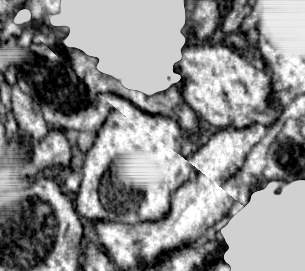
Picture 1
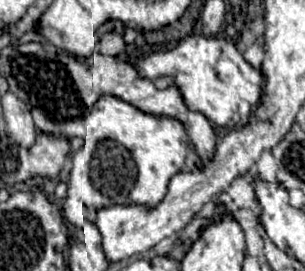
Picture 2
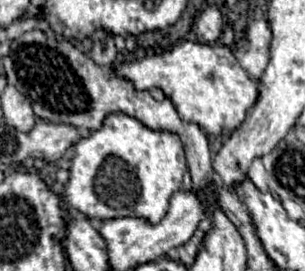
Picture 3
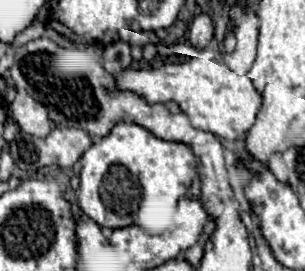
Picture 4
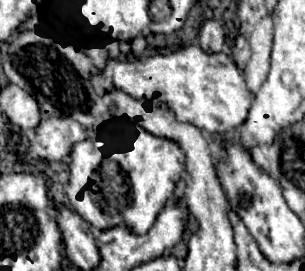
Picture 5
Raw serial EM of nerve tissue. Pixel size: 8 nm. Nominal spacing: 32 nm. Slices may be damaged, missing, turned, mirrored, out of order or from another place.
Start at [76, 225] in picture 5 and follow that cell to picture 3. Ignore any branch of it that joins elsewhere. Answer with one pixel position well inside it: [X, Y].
[87, 251]

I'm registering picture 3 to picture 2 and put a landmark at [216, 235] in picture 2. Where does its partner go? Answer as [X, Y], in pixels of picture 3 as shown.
[221, 249]

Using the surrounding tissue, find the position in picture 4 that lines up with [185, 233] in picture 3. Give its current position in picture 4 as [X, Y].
[192, 236]

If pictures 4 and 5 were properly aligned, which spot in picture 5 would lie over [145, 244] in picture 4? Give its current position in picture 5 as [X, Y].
[132, 242]

